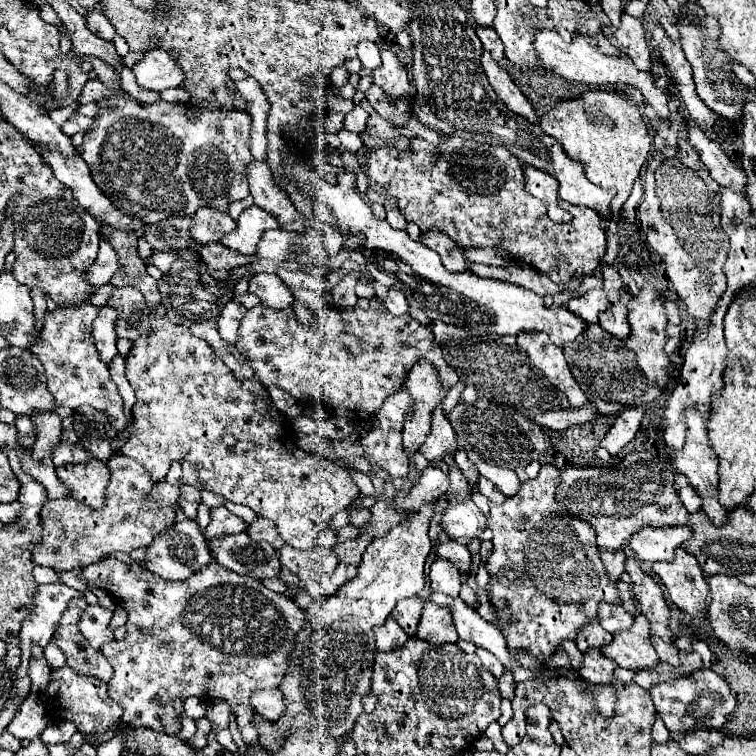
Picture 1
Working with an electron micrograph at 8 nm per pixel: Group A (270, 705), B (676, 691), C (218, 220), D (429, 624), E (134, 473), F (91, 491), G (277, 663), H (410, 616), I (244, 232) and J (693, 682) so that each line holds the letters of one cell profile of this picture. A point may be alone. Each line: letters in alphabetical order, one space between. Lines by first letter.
A
B J
C
D
E
F
G
H
I

